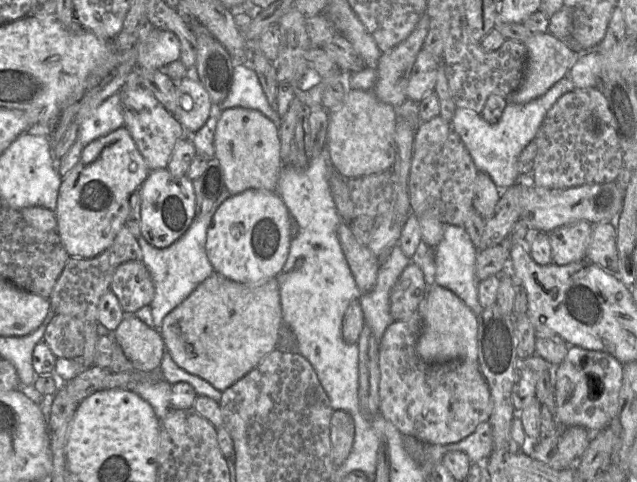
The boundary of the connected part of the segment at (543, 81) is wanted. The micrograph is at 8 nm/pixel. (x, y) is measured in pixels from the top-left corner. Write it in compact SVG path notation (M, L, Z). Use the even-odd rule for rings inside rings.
M549 32L533 34L524 45L527 48L524 80L517 90L505 97L507 103L524 105L546 94L553 85L567 76L577 56L566 42L562 42Z

